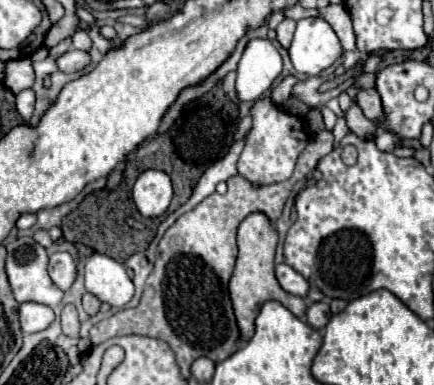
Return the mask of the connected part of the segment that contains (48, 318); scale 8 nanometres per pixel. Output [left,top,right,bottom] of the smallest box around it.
[19,304,55,332]

